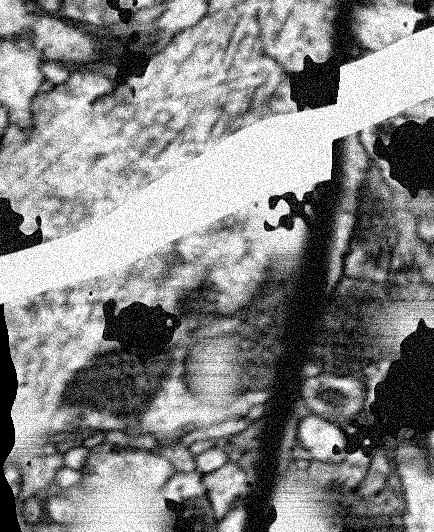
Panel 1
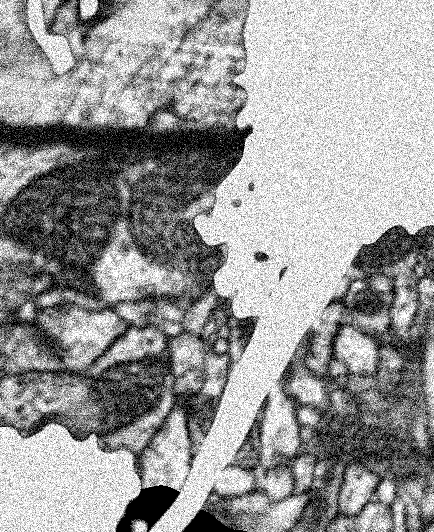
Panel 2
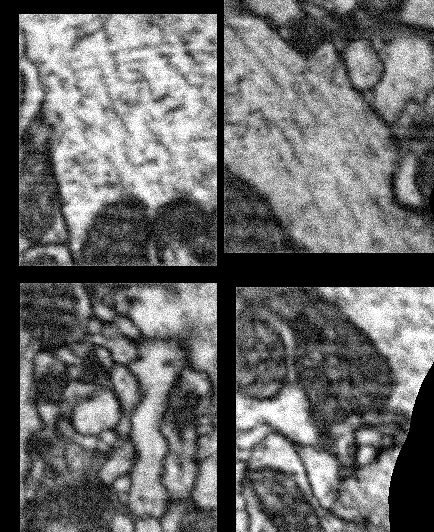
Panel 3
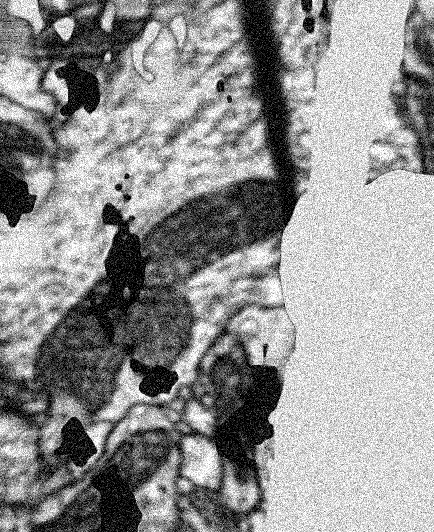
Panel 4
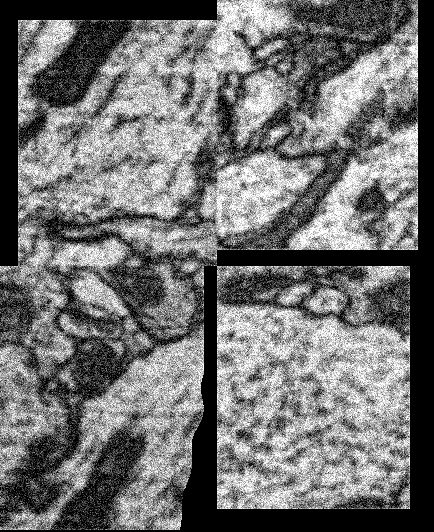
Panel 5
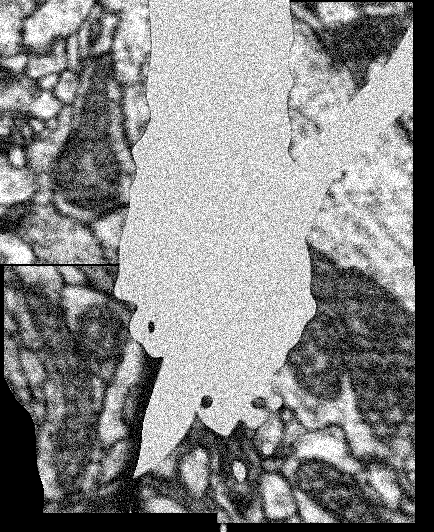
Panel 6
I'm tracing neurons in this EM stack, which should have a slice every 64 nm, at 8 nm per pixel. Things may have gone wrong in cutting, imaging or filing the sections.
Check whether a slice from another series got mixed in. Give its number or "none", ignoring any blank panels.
5

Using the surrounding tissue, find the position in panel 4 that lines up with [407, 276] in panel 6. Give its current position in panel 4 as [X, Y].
[83, 261]

